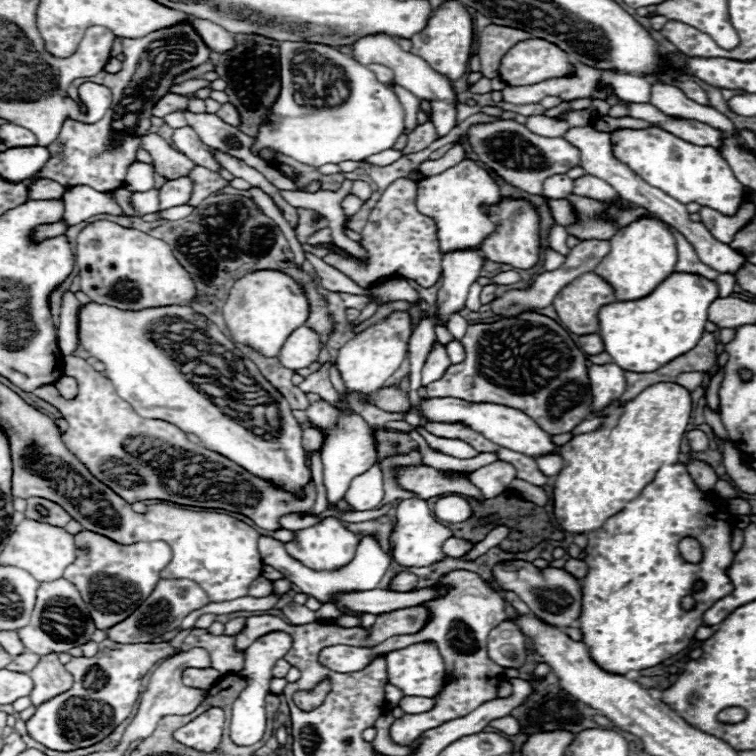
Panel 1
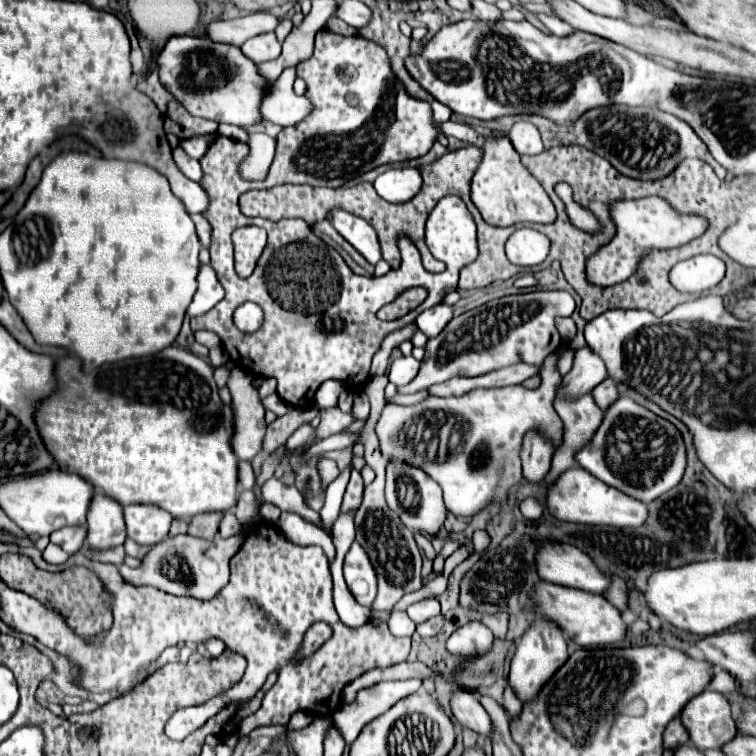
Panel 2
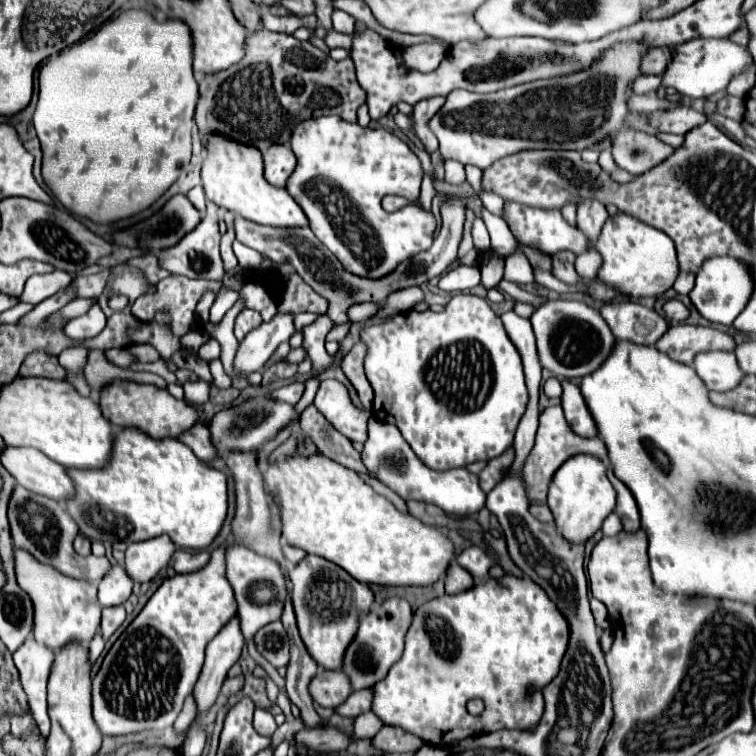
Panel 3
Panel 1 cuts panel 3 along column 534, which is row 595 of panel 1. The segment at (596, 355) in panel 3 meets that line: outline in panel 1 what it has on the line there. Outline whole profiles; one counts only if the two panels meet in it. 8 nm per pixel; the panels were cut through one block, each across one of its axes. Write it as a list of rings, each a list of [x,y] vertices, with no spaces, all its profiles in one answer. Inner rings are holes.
[[[260,536],[258,540],[258,550],[260,550],[260,556],[264,560],[264,564],[280,570],[284,574],[284,578],[288,578],[302,594],[308,594],[308,596],[314,596],[320,604],[328,604],[328,602],[334,602],[334,596],[338,592],[364,592],[364,590],[374,590],[378,588],[382,576],[386,574],[392,558],[390,554],[386,554],[378,542],[378,538],[374,536],[364,536],[356,548],[356,554],[354,554],[354,560],[334,572],[318,572],[318,570],[312,570],[312,568],[306,568],[304,564],[298,564],[296,560],[292,560],[292,556],[288,556],[288,552],[284,550],[284,544],[274,540],[274,538],[268,538],[268,536]]]

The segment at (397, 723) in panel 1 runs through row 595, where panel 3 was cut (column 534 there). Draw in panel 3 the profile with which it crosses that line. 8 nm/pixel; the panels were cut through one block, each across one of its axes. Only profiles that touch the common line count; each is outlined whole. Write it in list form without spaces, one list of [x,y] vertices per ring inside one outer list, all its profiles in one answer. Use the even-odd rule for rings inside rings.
[[[550,406],[540,414],[540,426],[536,434],[536,444],[532,448],[532,454],[528,456],[528,462],[524,464],[524,480],[528,484],[528,494],[530,500],[546,500],[548,496],[548,486],[552,482],[554,472],[574,454],[594,454],[598,458],[606,458],[606,446],[604,442],[594,436],[594,438],[582,438],[578,436],[566,422],[562,406]]]

